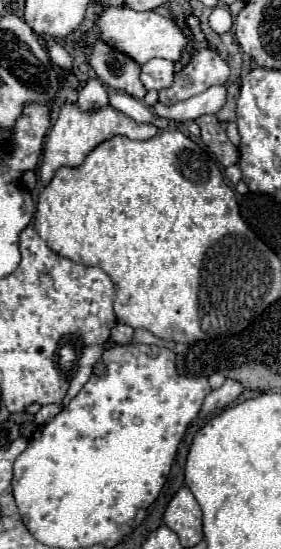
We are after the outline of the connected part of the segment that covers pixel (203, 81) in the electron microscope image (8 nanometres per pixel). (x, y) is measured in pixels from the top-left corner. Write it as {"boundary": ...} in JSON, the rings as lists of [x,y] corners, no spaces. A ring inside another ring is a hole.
{"boundary":[[[195,16],[187,18],[187,24],[193,30],[195,40],[195,56],[193,62],[175,74],[175,82],[167,90],[159,90],[159,102],[173,104],[177,100],[187,100],[195,94],[205,92],[213,84],[225,84],[229,78],[229,66],[219,58],[217,52],[207,50],[205,36],[199,28],[199,20]]]}

